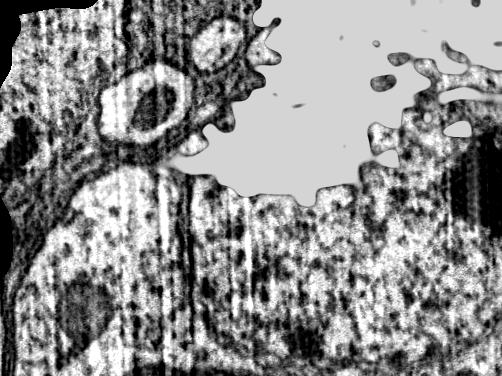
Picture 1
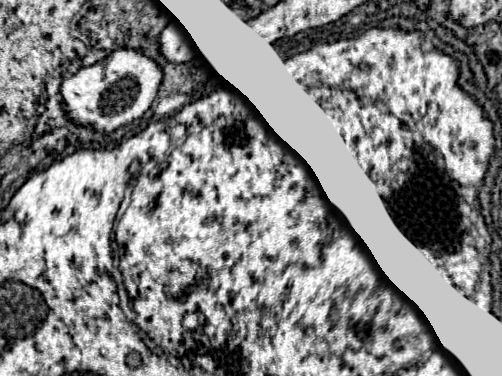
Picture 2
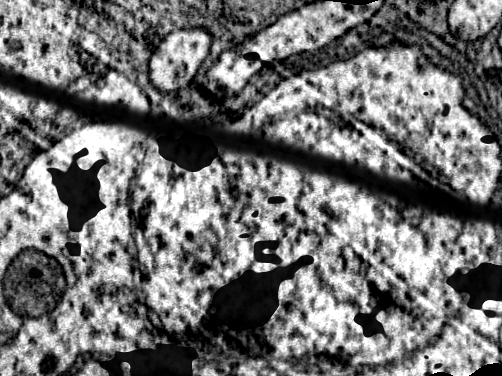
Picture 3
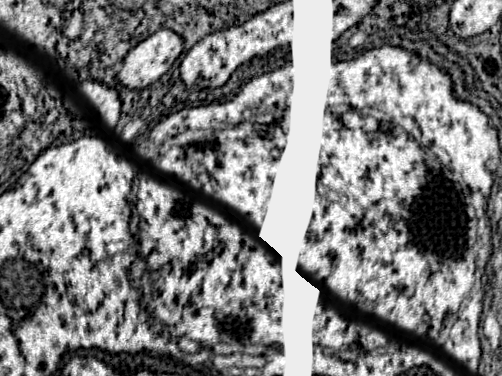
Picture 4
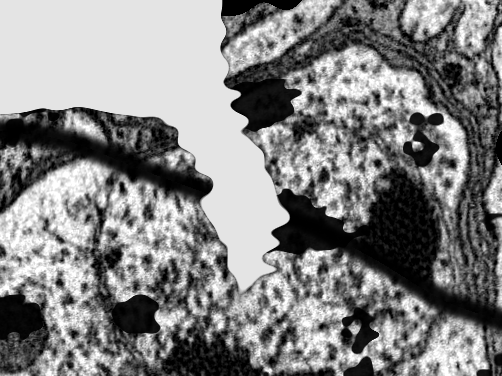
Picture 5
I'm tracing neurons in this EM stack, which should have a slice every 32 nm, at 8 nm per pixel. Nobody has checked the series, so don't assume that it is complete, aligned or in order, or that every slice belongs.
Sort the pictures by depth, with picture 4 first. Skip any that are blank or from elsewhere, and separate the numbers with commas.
4, 1, 2, 3, 5

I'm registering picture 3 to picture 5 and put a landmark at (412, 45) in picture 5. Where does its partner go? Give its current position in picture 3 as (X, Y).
(460, 40)

